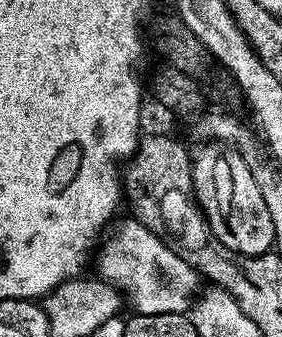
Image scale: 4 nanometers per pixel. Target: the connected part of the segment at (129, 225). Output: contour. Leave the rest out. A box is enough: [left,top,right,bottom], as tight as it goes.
[94,217,198,314]

